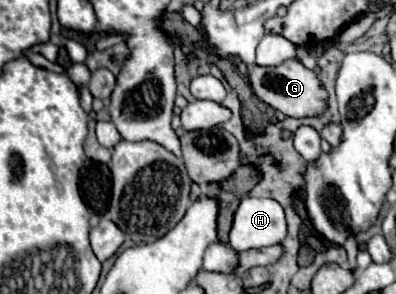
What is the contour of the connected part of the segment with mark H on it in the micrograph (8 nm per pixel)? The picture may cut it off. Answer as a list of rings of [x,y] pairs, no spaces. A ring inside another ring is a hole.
[[[245,197],[235,211],[229,245],[237,251],[261,249],[287,237],[287,219],[275,199]]]

